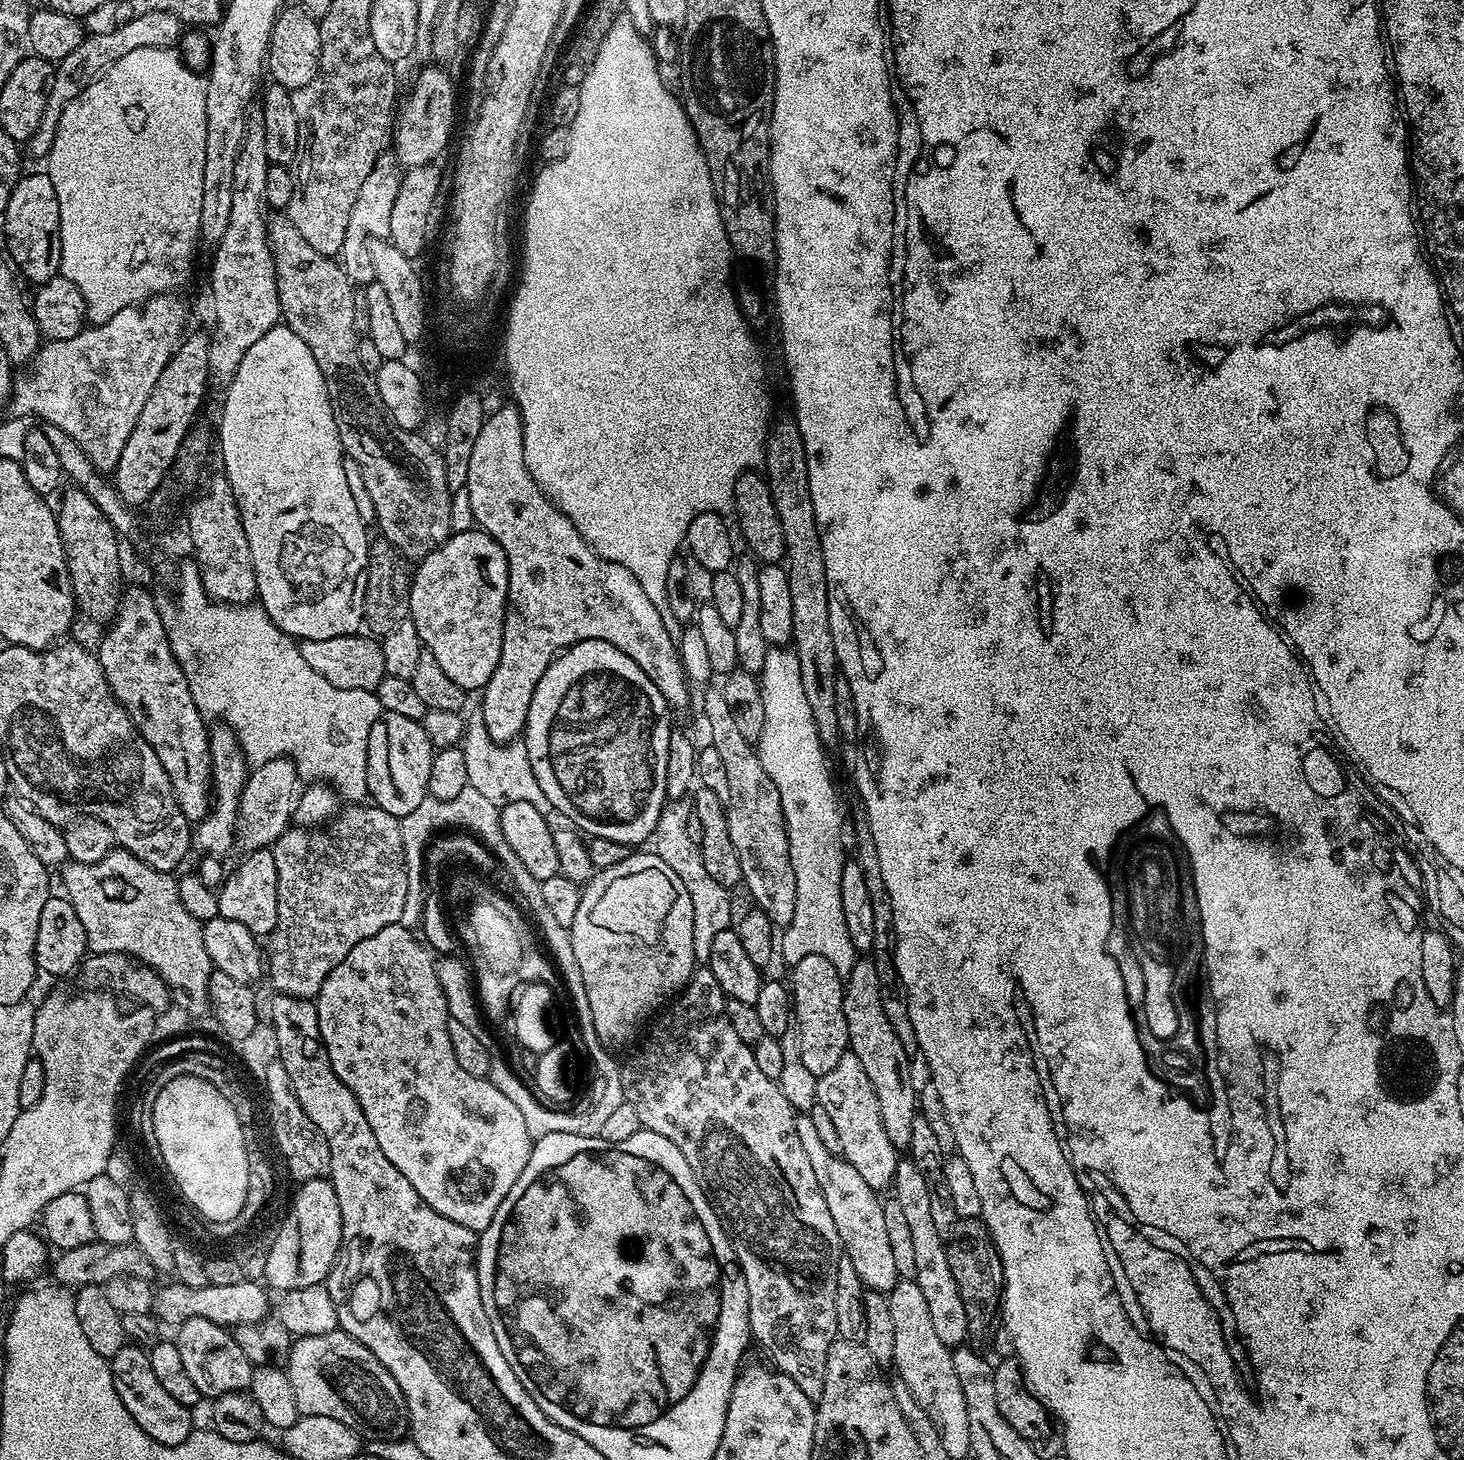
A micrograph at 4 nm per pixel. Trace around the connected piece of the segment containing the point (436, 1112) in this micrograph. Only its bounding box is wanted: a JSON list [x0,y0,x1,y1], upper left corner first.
[314,923,534,1234]

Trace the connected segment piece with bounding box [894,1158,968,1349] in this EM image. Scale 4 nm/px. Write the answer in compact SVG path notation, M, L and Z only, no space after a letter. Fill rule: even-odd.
M900 1158L896 1162L894 1181L894 1199L902 1205L902 1211L910 1229L914 1245L914 1274L918 1290L926 1297L926 1306L930 1310L930 1323L938 1333L938 1338L947 1348L959 1348L968 1340L966 1330L966 1309L962 1307L962 1294L958 1294L958 1282L950 1274L950 1262L945 1237L938 1234L934 1218L930 1214L930 1186L922 1178L918 1166L911 1158Z

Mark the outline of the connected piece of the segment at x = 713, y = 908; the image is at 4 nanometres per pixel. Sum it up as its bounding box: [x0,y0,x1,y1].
[652,797,734,964]

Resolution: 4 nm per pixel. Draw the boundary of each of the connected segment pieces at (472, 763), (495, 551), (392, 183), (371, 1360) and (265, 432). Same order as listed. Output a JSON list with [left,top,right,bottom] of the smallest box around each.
[[461,718,553,817],[409,530,508,690],[338,154,402,286],[286,1330,409,1440],[218,326,370,641]]

